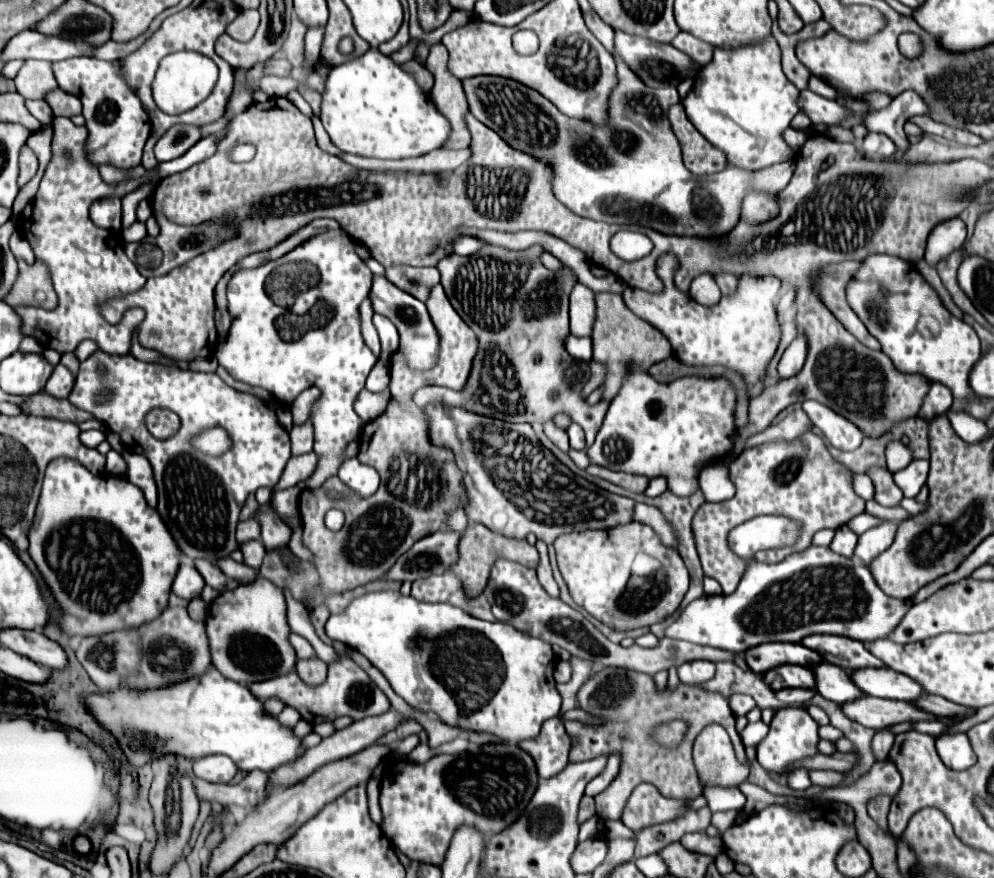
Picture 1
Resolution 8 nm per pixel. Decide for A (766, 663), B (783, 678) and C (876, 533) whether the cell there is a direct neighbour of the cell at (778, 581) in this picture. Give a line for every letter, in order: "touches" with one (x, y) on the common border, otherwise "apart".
A: touches (773, 641)
B: apart
C: touches (860, 561)

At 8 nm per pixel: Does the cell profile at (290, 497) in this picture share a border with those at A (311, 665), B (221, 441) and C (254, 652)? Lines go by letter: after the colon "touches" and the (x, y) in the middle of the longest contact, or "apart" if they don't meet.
A: apart
B: apart
C: apart

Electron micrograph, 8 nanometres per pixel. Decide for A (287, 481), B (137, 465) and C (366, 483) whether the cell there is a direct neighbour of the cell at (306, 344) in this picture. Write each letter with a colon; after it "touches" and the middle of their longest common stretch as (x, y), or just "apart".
A: touches (315, 468)
B: apart
C: touches (339, 466)

